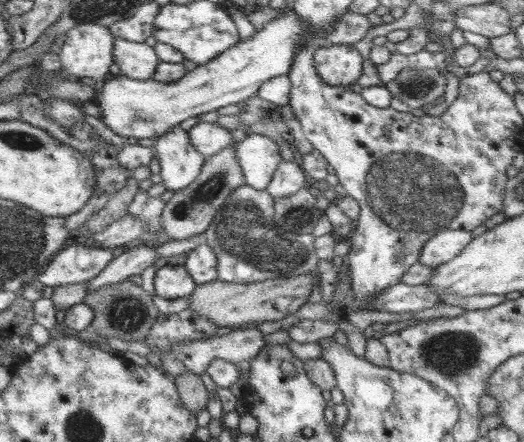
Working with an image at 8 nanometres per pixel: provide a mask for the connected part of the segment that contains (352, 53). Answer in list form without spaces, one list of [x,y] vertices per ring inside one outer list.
[[[332,44],[314,51],[314,68],[330,85],[348,88],[362,76],[363,58],[350,44]]]

